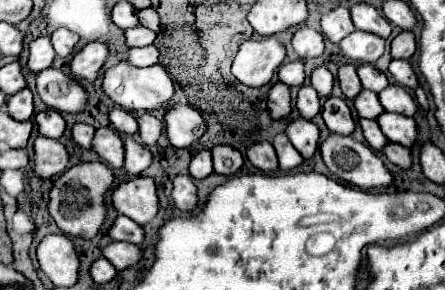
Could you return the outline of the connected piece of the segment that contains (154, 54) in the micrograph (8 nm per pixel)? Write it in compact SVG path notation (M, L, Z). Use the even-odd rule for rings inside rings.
M156 46L130 48L130 52L128 52L128 62L134 64L134 66L144 68L144 66L154 66L154 64L158 64L158 56L160 56L160 52L158 52Z

